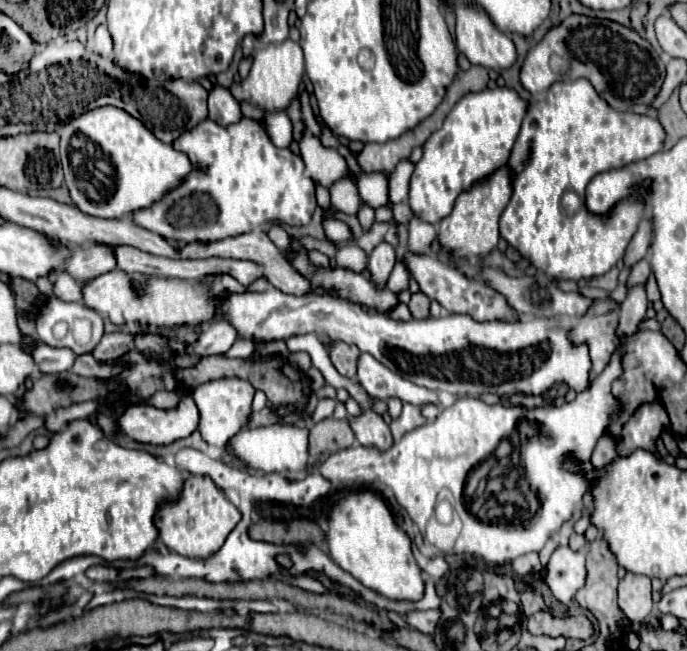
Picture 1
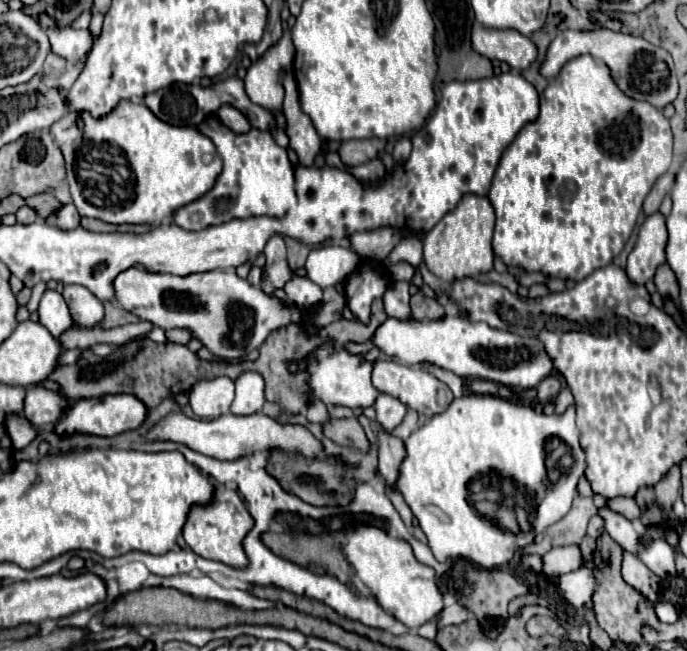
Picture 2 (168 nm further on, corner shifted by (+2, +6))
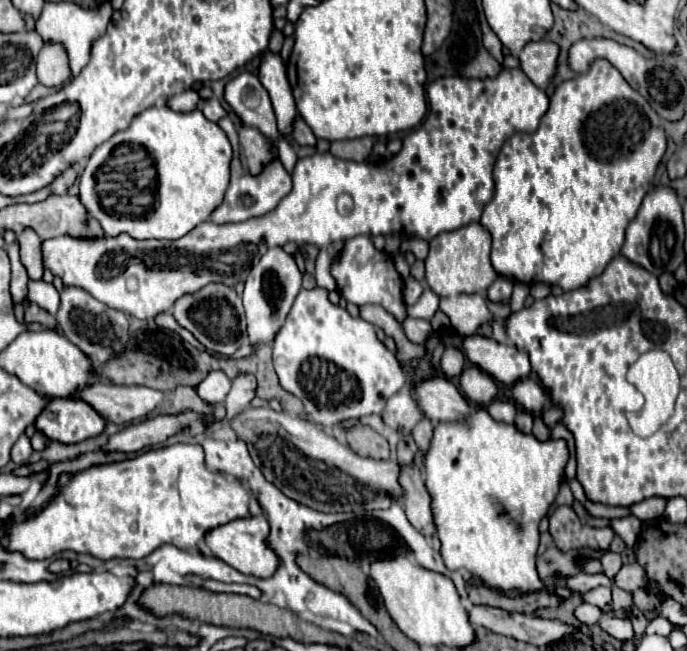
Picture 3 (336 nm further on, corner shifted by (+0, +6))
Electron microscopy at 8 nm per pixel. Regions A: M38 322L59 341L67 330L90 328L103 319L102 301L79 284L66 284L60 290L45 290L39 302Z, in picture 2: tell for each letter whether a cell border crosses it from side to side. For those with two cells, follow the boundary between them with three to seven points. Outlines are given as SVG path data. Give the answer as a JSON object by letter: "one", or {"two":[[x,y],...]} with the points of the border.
{"A":{"two":[[60,289],[61,295],[79,327]]}}

